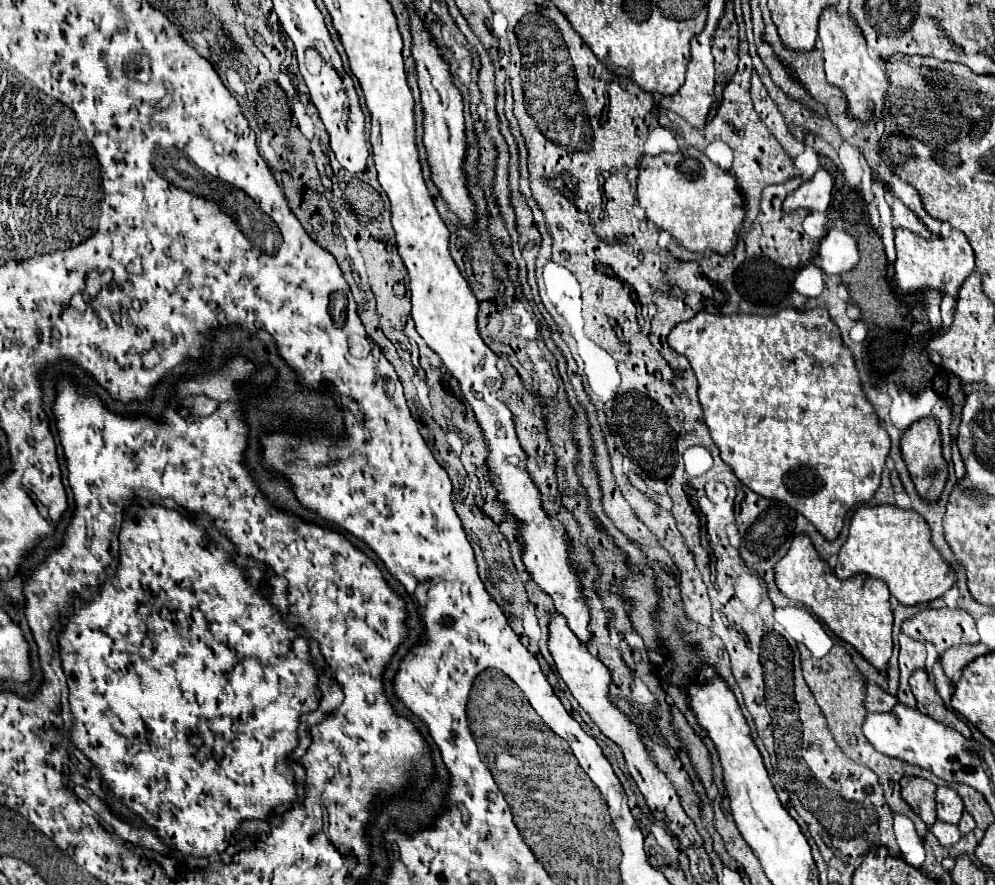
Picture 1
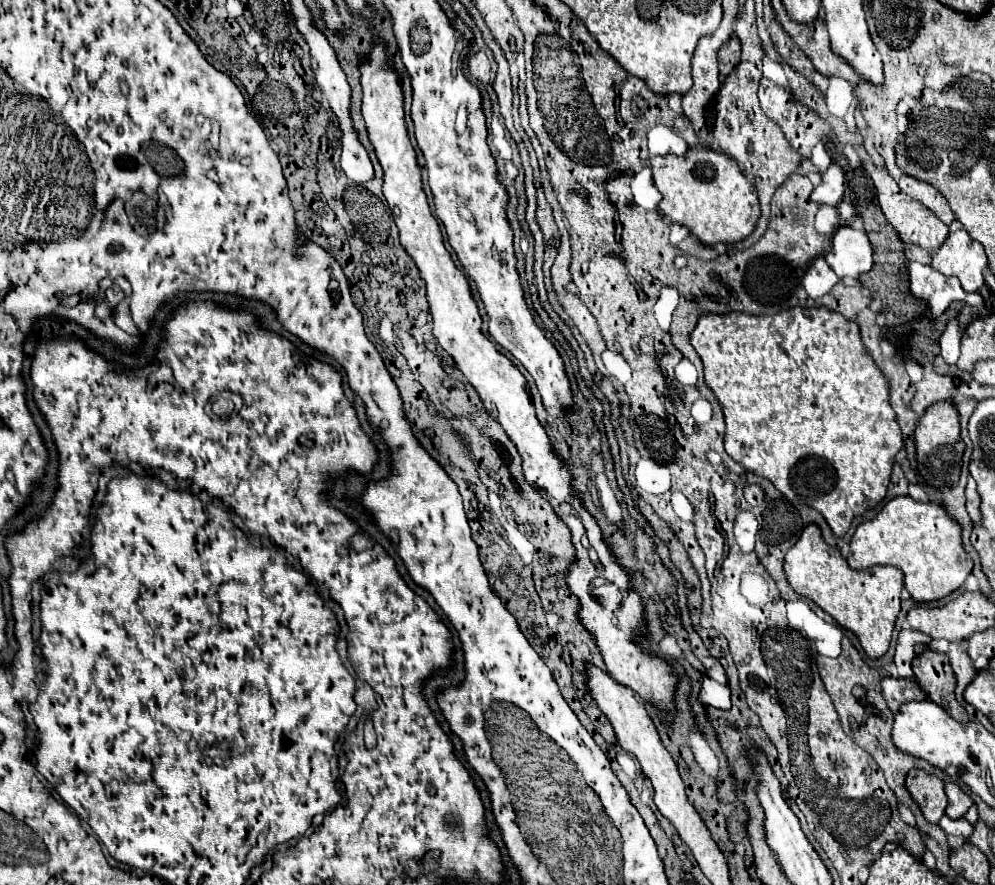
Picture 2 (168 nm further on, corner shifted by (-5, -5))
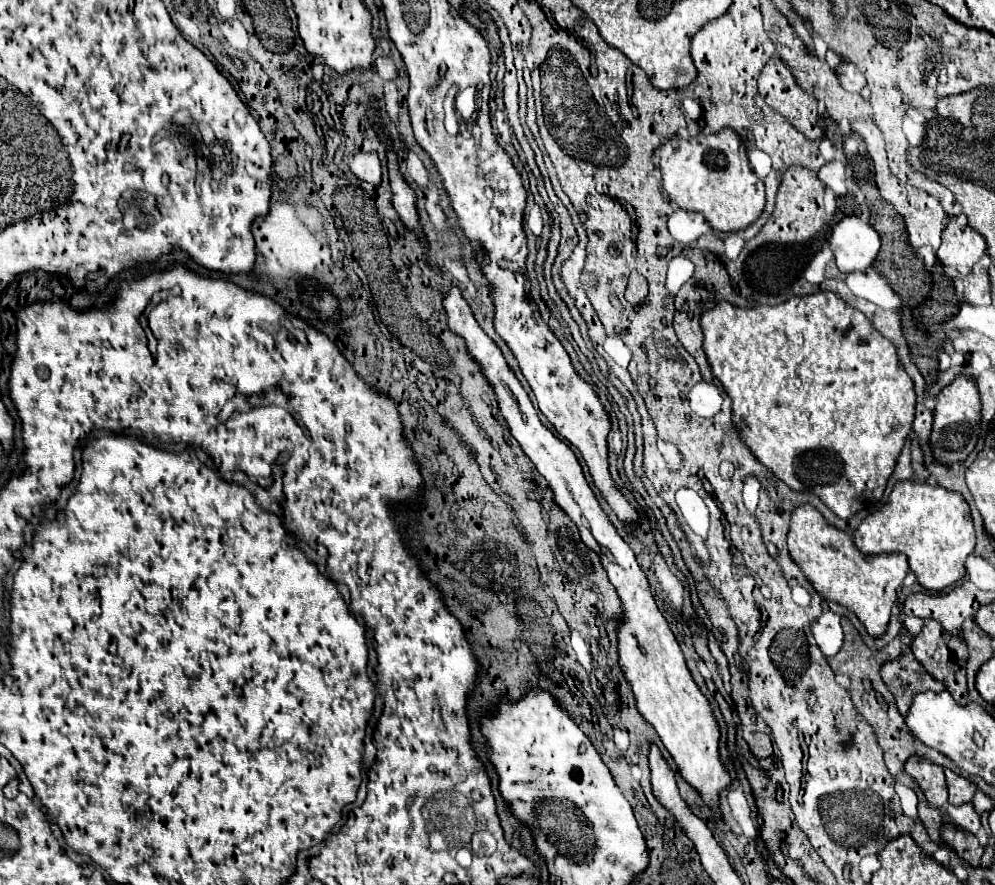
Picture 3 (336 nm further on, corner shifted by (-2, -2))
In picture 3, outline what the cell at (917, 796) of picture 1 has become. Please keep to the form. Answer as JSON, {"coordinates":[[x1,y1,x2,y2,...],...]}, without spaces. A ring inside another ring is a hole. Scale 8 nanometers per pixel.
{"coordinates":[[915,755,907,759,905,769,921,785,927,801,933,807,941,807,947,801,947,781,945,781,945,773,941,765]]}

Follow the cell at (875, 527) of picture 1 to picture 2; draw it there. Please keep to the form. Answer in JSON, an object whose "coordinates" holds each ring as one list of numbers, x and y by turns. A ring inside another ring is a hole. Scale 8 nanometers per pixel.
{"coordinates":[[898,496,878,512,876,518,862,522,850,542,850,552,848,552,848,566,854,570,864,570,870,566,894,566,900,568,904,574,904,588,910,592,910,596,916,602,932,602,940,600,948,594,952,594,956,588,964,584,964,580,972,572,972,560,968,554,962,550,960,542,960,528,958,524,938,506,938,504,920,504,914,502,910,496]]}

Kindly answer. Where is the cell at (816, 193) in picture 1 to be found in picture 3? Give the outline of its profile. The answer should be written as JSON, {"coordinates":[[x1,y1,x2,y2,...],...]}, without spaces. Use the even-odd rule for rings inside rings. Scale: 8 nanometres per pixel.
{"coordinates":[[831,161,827,165,823,165,817,171,817,177,831,187,837,195,845,195,847,193,847,185,845,185,845,165,841,161]]}

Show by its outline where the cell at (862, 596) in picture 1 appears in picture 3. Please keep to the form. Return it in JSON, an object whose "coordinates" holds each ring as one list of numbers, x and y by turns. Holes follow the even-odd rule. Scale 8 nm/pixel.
{"coordinates":[[807,503,795,507,791,513,787,545,793,561,801,567,823,599,837,601,851,609,863,621,869,635,881,637,885,633,891,607,897,601,897,591,909,571,905,555,863,555,845,531,829,525,827,519]]}

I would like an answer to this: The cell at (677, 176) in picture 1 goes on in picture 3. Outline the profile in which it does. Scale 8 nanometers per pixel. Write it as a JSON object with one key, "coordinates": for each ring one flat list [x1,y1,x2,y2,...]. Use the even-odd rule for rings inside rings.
{"coordinates":[[725,127,719,133,711,133,711,135,697,135,697,137,675,135,673,139,663,143,655,151,655,161,663,173,663,189,669,193,669,199,685,211,701,213,715,231,727,233,727,231,745,229,763,213,765,185,753,173,753,169,749,165,747,147,745,147,743,139,739,139,739,135,735,135,735,131,731,131,729,127]]}

